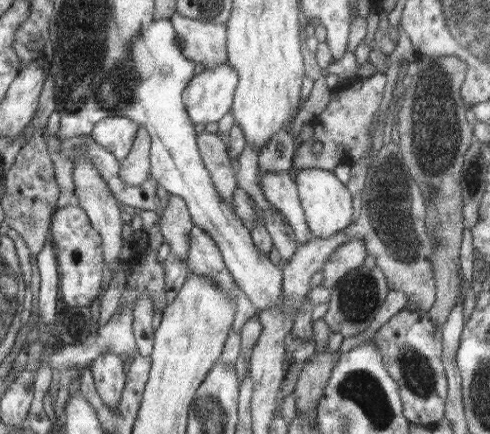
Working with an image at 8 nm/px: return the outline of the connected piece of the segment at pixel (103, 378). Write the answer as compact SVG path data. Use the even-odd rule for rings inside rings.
M101 354L89 366L97 378L97 392L109 406L119 406L125 398L129 374L125 374L125 360L119 354Z

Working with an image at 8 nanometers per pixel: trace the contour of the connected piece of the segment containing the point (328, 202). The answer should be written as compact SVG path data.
M307 168L307 170L297 170L295 180L299 184L301 200L307 212L309 226L317 236L333 236L351 226L353 220L353 194L347 184L343 184L333 170L321 170L321 168Z

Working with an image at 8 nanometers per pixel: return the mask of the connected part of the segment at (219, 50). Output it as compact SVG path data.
M175 14L173 24L183 40L183 52L187 58L203 64L205 68L219 68L229 64L229 26L203 22L185 14Z

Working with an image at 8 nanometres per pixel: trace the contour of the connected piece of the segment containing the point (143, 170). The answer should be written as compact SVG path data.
M143 124L133 152L129 154L129 158L123 160L121 178L125 178L125 182L129 184L143 186L145 182L151 180L151 176L153 176L153 136L151 130Z

